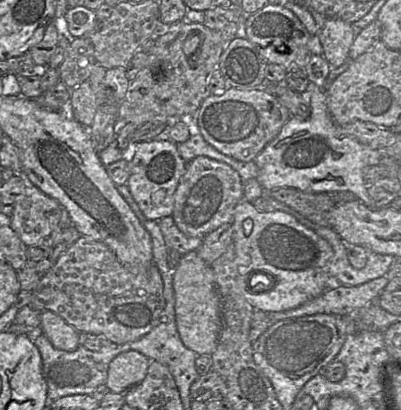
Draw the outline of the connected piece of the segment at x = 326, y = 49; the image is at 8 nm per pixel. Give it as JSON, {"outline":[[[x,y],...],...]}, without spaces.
{"outline":[[[326,19],[320,29],[319,40],[323,47],[323,57],[330,67],[339,67],[346,62],[354,39],[350,23],[341,19]]]}

